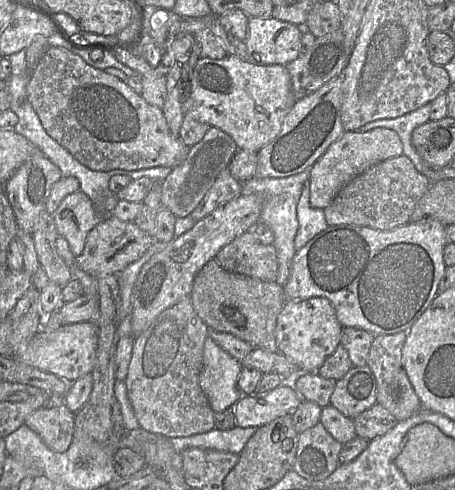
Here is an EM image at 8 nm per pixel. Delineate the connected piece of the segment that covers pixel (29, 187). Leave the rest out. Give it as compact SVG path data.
M36 150L4 184L4 191L13 209L19 230L32 235L35 220L45 210L53 184L61 178L59 167L40 150Z

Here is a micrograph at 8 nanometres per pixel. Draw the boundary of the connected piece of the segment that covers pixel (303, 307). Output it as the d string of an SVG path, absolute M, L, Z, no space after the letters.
M327 298L286 300L277 319L276 343L279 352L296 365L300 373L317 372L341 343L342 328L335 308Z

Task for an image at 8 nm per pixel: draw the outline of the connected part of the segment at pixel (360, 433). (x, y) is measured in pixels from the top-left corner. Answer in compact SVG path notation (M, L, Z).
M375 403L353 418L357 437L372 440L392 429L397 419L382 405Z

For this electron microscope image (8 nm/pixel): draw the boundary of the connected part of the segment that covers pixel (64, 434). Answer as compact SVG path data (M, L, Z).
M66 404L53 408L39 408L25 421L52 451L63 453L72 443L75 431L75 415Z

